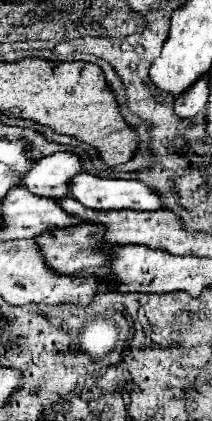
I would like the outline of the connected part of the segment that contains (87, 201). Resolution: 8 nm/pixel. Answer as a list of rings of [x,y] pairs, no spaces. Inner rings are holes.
[[[87,172],[73,180],[73,198],[79,200],[83,206],[95,210],[131,208],[153,212],[165,208],[165,204],[161,202],[161,194],[141,180],[99,178]]]

